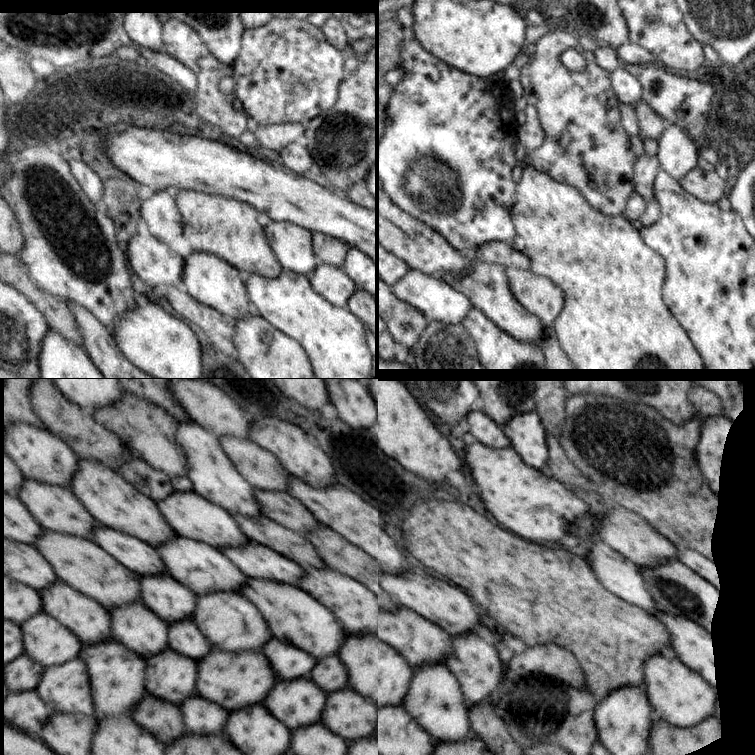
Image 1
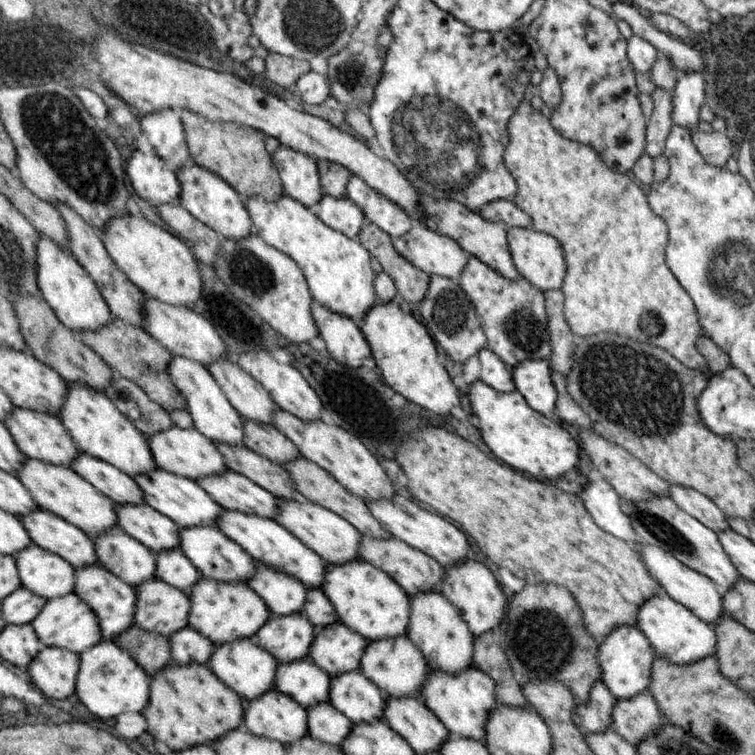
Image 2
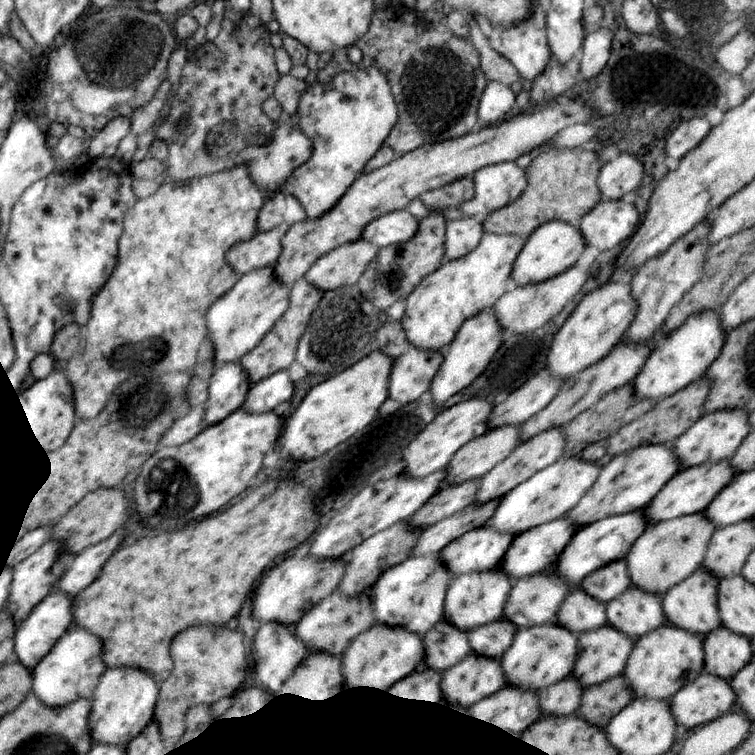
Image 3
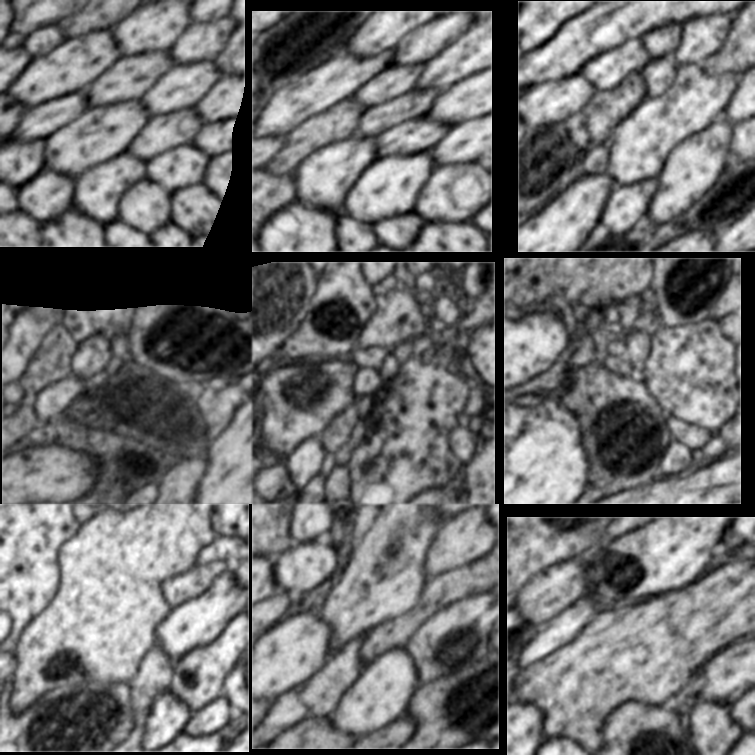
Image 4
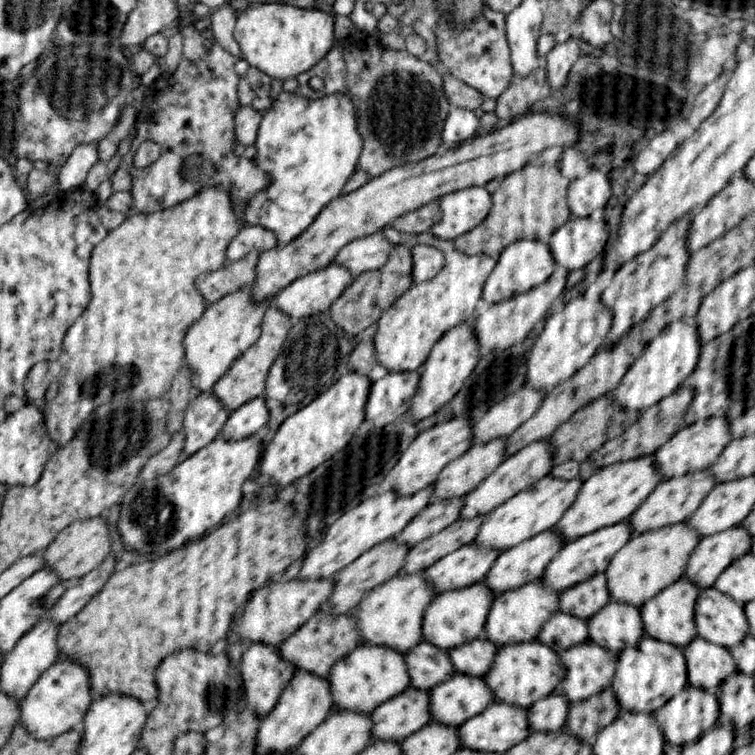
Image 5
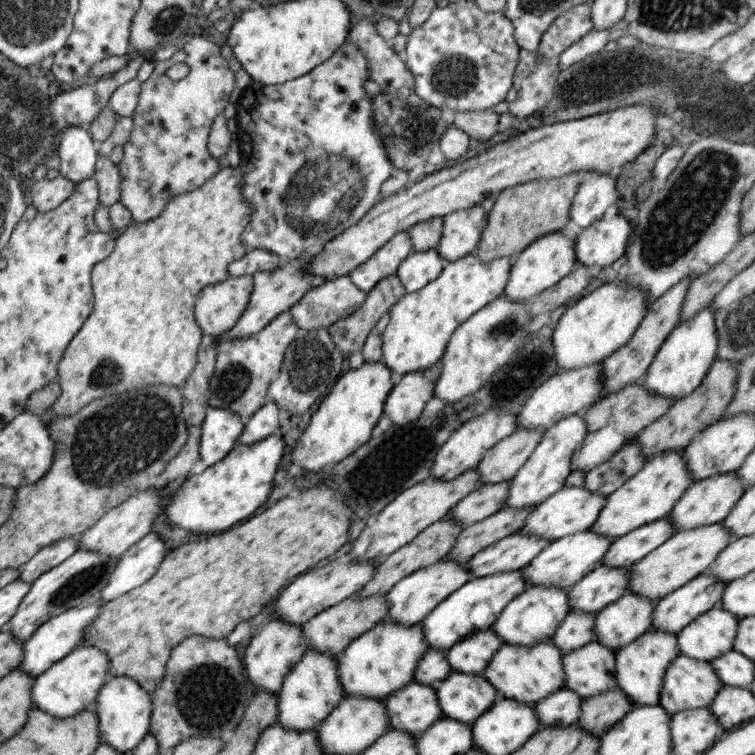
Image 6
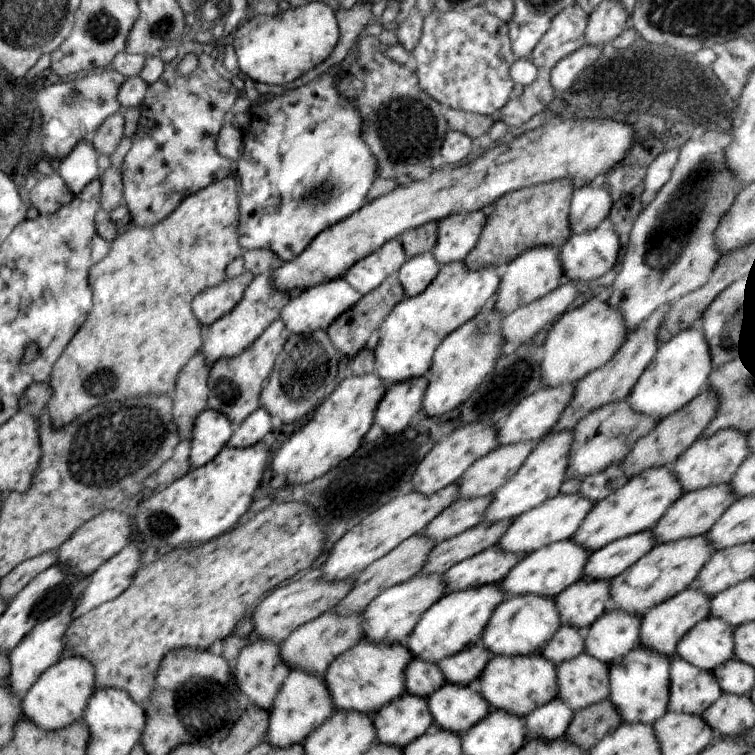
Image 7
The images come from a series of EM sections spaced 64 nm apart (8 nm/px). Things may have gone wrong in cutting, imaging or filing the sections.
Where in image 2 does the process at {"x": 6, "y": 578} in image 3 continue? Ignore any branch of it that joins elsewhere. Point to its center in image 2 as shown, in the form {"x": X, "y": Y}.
{"x": 752, "y": 564}

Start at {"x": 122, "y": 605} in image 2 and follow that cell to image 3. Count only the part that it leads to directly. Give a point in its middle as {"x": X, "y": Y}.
{"x": 666, "y": 659}

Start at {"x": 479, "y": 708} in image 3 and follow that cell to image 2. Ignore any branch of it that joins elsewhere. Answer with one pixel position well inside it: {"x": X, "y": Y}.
{"x": 251, "y": 673}

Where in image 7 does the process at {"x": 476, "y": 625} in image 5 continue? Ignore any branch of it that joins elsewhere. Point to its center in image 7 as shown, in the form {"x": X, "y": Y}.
{"x": 457, "y": 622}

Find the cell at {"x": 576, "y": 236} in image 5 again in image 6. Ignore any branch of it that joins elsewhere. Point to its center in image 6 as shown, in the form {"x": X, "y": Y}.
{"x": 605, "y": 242}

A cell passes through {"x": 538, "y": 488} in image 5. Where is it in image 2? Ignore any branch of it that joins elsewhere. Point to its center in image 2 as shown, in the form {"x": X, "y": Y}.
{"x": 184, "y": 453}

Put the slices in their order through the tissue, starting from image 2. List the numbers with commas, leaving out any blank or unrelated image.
2, 6, 1, 7, 4, 5, 3

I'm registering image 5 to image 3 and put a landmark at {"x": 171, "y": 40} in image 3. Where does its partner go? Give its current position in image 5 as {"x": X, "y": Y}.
{"x": 132, "y": 74}

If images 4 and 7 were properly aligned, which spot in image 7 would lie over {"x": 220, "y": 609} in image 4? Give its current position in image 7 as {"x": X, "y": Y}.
{"x": 250, "y": 322}

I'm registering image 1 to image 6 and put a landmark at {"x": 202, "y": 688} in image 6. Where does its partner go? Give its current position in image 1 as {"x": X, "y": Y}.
{"x": 540, "y": 691}

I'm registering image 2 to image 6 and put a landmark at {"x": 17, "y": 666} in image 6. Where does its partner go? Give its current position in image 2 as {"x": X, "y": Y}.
{"x": 737, "y": 621}

